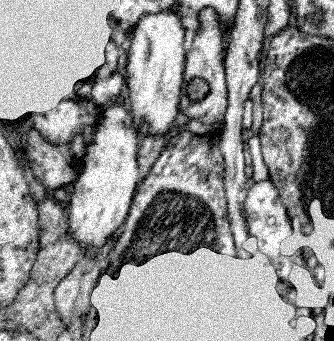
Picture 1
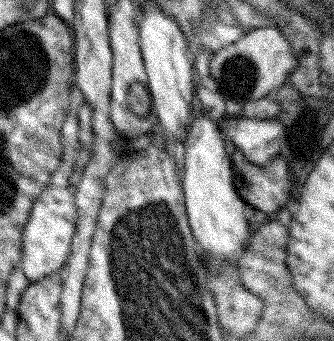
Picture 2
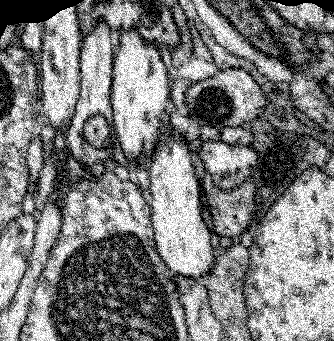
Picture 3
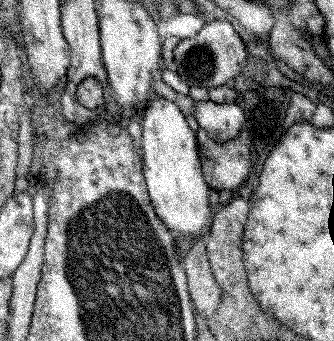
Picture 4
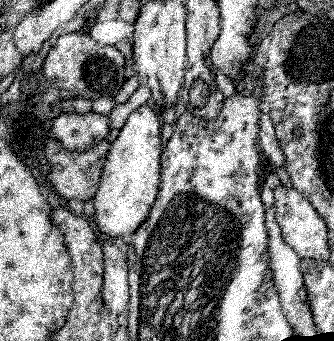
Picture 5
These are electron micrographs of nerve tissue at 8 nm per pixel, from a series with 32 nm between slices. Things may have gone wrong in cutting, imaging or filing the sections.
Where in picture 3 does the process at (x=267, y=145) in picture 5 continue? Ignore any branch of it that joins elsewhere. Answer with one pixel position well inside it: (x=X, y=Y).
(x=35, y=161)

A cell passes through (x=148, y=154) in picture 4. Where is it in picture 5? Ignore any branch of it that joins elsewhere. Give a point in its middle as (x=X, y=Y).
(x=130, y=183)

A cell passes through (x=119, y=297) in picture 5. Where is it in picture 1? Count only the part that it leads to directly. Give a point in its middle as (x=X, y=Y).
(x=73, y=292)

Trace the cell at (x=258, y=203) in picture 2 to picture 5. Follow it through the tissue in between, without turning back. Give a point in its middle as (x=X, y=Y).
(x=74, y=174)

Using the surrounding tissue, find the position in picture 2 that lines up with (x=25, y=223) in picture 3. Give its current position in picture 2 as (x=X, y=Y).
(x=59, y=196)

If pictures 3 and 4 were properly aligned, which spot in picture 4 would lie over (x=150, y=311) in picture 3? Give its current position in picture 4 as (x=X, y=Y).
(x=154, y=278)

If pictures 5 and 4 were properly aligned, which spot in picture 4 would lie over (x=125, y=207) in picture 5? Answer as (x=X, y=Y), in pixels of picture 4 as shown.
(x=176, y=200)

